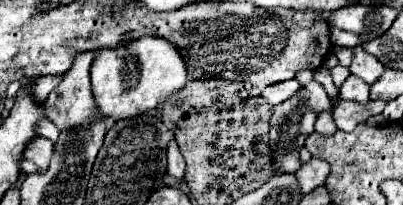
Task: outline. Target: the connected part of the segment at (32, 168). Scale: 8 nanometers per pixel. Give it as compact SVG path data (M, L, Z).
M35 136L25 148L25 156L21 160L21 170L27 174L45 172L45 168L49 166L51 154L53 154L53 142L47 138Z

